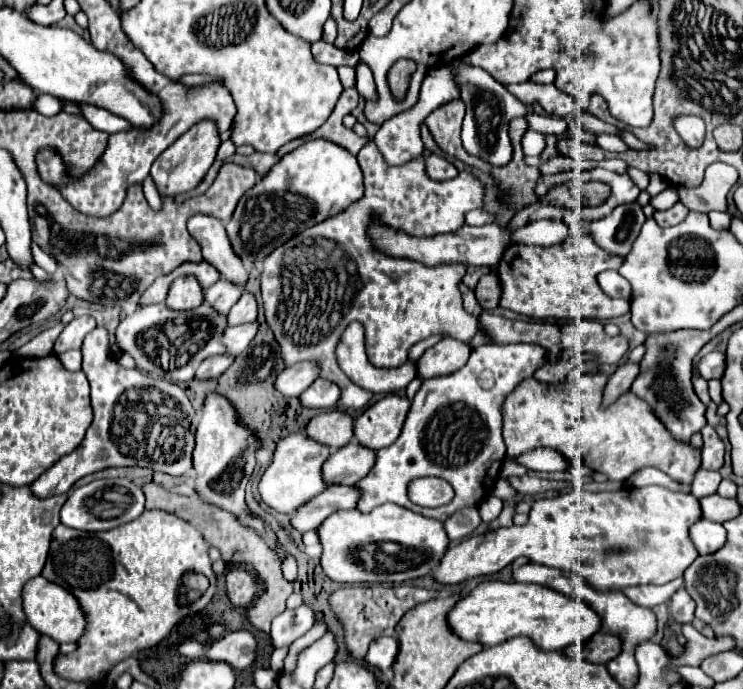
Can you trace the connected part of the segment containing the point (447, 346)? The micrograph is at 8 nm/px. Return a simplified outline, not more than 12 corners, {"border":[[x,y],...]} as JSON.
{"border":[[442,339],[416,361],[416,377],[450,375],[470,345]]}

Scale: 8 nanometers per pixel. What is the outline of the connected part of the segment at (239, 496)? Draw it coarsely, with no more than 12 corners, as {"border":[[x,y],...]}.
{"border":[[208,395],[192,453],[196,495],[254,529],[284,563],[244,489],[258,439]]}

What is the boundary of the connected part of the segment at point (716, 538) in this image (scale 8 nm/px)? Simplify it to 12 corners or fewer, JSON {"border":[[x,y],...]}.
{"border":[[700,519],[690,527],[698,555],[726,543],[720,523]]}

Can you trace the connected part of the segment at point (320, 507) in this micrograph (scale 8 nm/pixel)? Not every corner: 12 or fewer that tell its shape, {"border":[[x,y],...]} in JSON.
{"border":[[328,485],[290,513],[298,533],[318,529],[338,509],[356,507],[356,491]]}

